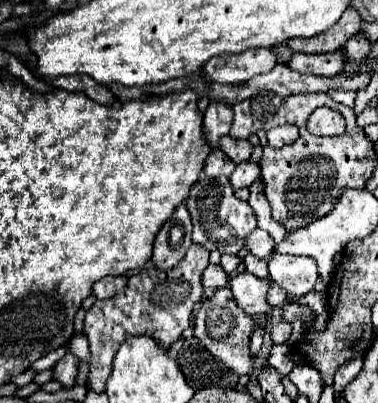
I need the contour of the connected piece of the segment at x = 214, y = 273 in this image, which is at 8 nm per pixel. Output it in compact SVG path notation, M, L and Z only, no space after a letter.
M208 265L202 273L202 285L210 287L210 289L228 287L228 275L224 273L222 265Z

